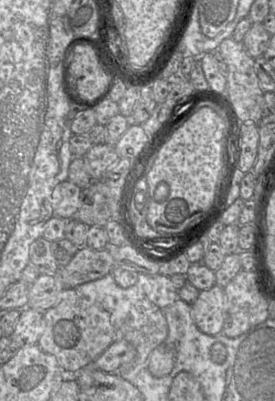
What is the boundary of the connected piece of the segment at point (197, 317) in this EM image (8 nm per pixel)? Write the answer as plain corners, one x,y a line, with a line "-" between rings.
218,285
200,291
193,303
192,315
196,326
207,335
223,332
225,320
225,291

